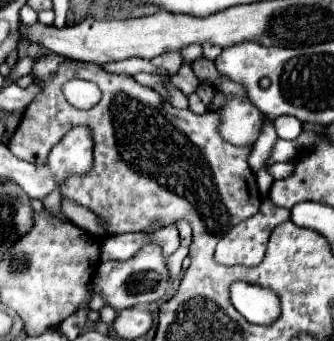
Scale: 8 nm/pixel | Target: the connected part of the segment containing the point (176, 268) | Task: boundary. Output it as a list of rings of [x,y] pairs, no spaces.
[[[178,248],[178,250],[166,260],[168,272],[170,272],[170,278],[172,278],[172,280],[182,272],[182,260],[186,258],[186,254],[188,254],[188,248]]]

